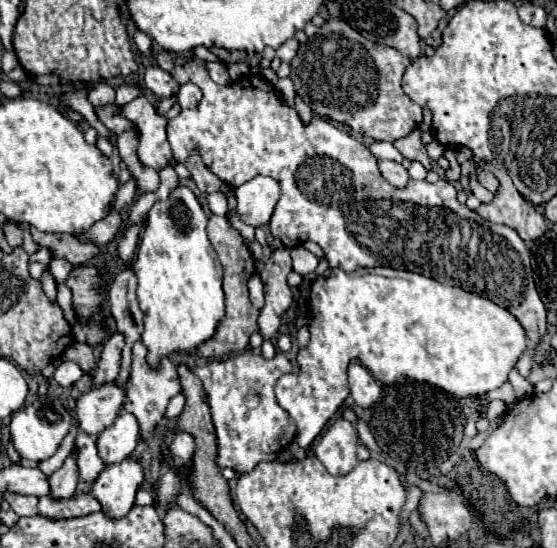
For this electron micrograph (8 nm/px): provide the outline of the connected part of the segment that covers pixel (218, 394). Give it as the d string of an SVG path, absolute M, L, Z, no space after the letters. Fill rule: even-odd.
M243 352L237 356L231 356L227 360L213 360L205 364L203 368L191 368L193 374L197 374L206 391L206 401L211 410L211 420L215 426L215 436L217 436L217 466L219 468L233 468L239 474L251 472L259 462L273 462L283 454L289 444L295 440L297 426L289 418L289 414L277 404L275 400L275 384L277 380L291 372L291 362L283 352L277 352L273 360L265 360L263 356L255 356L251 352Z

